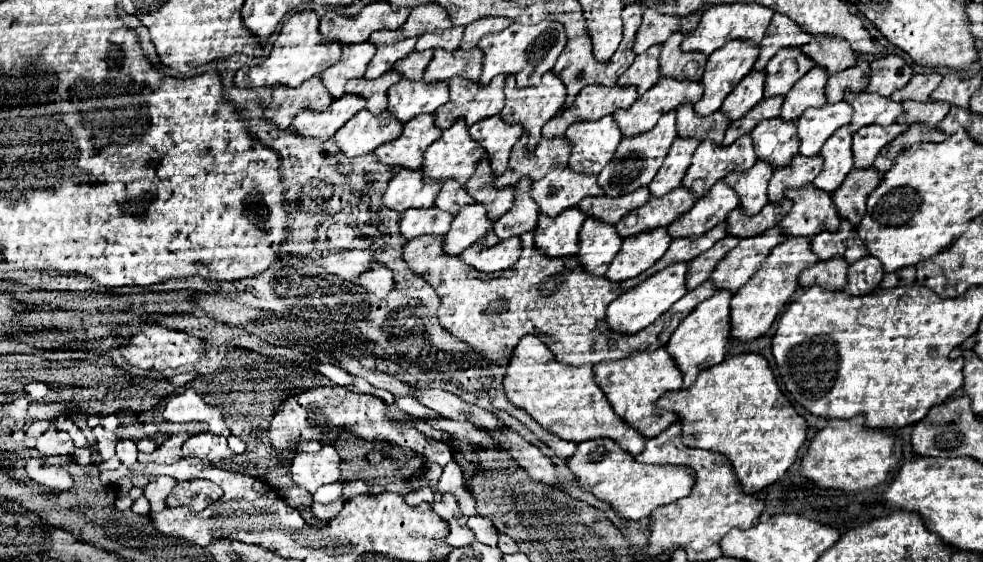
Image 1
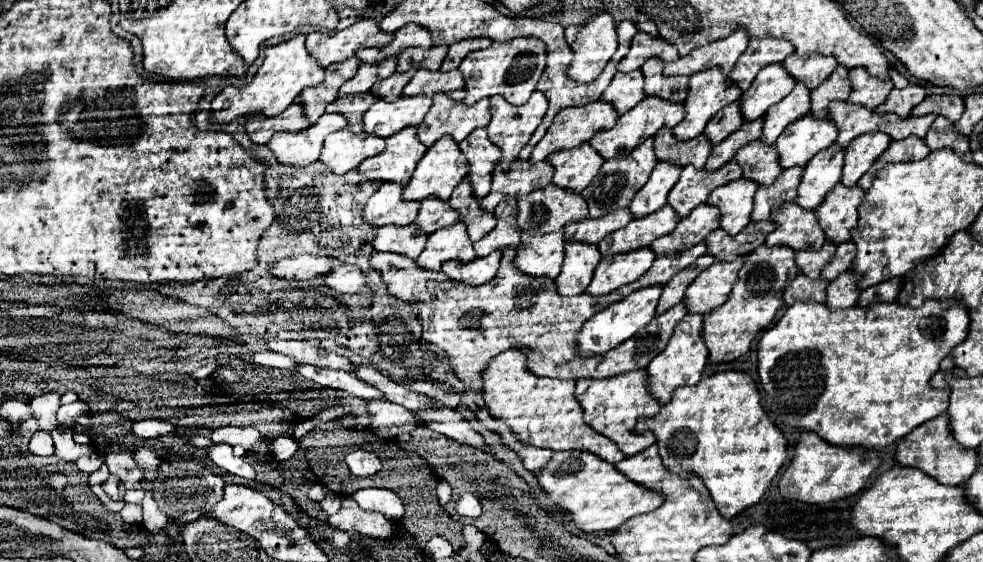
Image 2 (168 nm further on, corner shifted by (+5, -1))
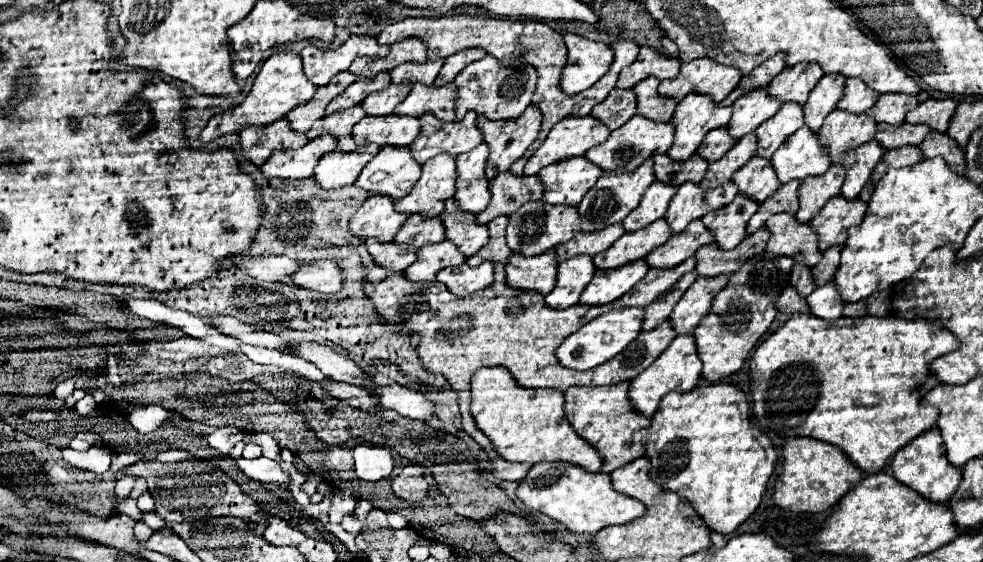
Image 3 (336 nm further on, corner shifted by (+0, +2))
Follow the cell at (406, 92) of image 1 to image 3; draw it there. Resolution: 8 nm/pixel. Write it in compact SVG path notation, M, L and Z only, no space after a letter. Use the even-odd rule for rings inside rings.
M364 116L352 130L352 138L356 146L364 142L374 142L382 146L410 146L418 134L418 120L410 120L410 116Z

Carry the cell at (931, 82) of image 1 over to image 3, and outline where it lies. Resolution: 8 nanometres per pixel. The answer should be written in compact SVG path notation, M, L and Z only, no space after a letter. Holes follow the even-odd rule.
M882 94L878 102L870 110L866 110L866 114L874 116L876 122L900 126L904 122L906 112L914 110L918 104L918 98L910 94Z

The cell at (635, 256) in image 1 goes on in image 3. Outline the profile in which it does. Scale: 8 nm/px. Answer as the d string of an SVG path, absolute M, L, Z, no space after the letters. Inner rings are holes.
M644 260L638 264L628 264L626 268L616 268L614 272L594 272L592 282L582 292L578 304L582 306L602 306L624 296L634 284L646 276L648 268Z

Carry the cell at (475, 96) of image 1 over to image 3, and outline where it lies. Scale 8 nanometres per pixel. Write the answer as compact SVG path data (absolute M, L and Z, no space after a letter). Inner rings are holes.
M470 112L462 122L442 122L434 116L420 116L420 134L410 144L412 160L424 164L438 154L458 156L474 150L482 142L478 136L476 114Z

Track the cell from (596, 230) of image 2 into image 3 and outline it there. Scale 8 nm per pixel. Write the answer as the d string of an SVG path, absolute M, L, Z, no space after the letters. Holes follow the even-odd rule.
M612 224L610 228L604 228L602 232L592 232L592 234L578 232L578 236L574 236L574 240L570 240L570 244L562 244L562 248L556 248L556 260L564 262L564 260L580 256L580 254L596 256L596 254L604 252L606 248L610 248L622 234L624 234L622 224Z

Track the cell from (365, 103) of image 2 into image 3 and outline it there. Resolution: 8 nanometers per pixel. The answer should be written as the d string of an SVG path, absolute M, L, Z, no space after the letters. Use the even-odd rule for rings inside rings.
M354 106L354 108L348 108L346 112L338 112L334 116L324 116L322 120L314 122L310 126L310 130L306 132L306 138L308 140L314 140L318 136L324 136L324 134L330 134L334 136L336 140L344 138L344 136L350 136L352 132L352 126L362 120L366 114L362 112L362 106Z

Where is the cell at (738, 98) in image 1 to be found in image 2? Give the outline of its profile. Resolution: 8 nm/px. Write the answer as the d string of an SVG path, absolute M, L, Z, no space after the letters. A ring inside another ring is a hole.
M741 99L729 103L729 107L723 107L705 127L705 135L709 137L711 143L719 143L721 139L725 139L727 135L733 133L733 129L737 131L737 127L741 127L743 115L741 115Z

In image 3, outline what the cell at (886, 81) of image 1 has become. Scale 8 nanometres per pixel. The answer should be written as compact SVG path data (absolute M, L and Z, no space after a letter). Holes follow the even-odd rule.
M848 78L846 86L844 86L844 96L840 98L836 108L852 112L852 114L864 114L868 108L872 108L872 104L878 100L878 96L880 94L874 92L872 88L868 88L866 84L862 84L862 80Z

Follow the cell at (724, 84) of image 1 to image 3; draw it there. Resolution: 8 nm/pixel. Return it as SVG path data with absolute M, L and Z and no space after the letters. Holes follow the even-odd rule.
M686 96L674 110L672 124L674 124L674 142L668 150L672 160L688 160L704 136L714 130L722 128L730 122L732 106L718 106L714 100L706 100L706 96Z

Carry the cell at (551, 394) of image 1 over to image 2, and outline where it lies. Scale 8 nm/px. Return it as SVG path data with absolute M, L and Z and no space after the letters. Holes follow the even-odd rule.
M509 349L497 355L483 375L483 393L485 405L491 409L493 417L501 417L507 421L511 431L515 431L521 441L535 447L549 447L553 451L569 451L583 449L601 455L601 459L609 463L619 463L625 455L605 435L593 431L583 419L585 411L581 411L581 403L575 397L575 381L567 379L549 379L537 377L527 367L527 355L519 349Z

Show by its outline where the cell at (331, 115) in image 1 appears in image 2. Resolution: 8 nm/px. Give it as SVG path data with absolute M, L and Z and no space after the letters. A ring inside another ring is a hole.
M327 113L327 115L321 115L315 125L311 125L303 131L297 131L297 133L279 131L279 133L275 133L273 139L269 141L269 147L273 149L275 157L281 163L305 167L305 165L319 159L325 137L333 131L339 131L345 125L347 125L345 115Z

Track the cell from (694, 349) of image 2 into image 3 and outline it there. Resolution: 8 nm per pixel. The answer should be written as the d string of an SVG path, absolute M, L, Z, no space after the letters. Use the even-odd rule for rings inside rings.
M676 336L674 342L658 356L658 360L646 368L646 372L640 372L628 388L628 398L632 402L632 408L640 412L642 416L650 418L654 416L654 408L658 408L658 400L666 396L666 392L690 392L696 386L696 380L700 378L702 362L698 360L696 348L694 348L694 336Z

